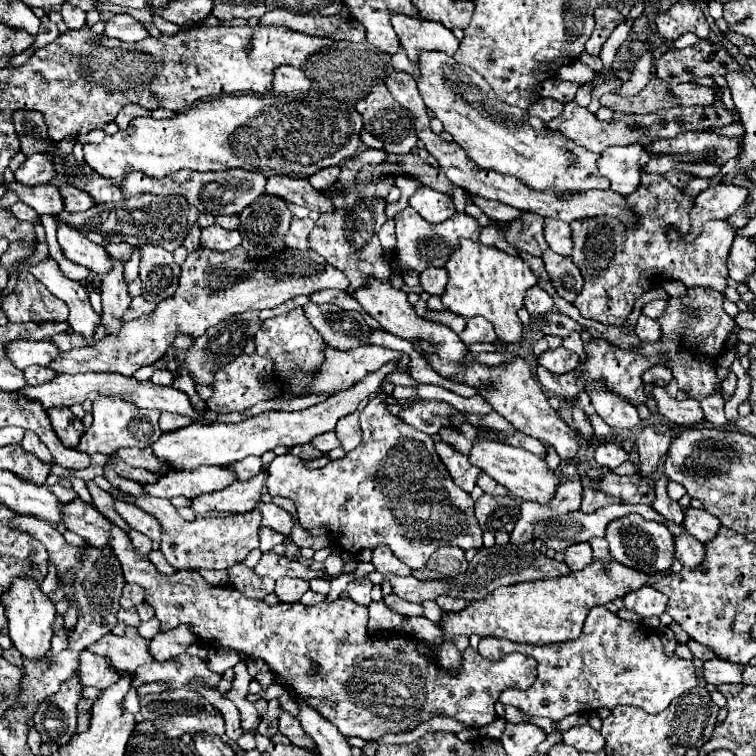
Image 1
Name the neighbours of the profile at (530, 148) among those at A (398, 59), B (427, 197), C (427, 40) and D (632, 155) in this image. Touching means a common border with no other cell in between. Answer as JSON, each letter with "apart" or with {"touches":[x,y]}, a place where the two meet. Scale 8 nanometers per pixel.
{"A":{"touches":[418,70]},"B":"apart","C":{"touches":[432,50]},"D":{"touches":[599,171]}}

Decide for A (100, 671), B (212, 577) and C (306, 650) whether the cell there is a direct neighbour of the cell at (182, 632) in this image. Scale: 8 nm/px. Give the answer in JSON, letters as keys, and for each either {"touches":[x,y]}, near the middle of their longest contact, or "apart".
{"A":"apart","B":"apart","C":{"touches":[182,624]}}

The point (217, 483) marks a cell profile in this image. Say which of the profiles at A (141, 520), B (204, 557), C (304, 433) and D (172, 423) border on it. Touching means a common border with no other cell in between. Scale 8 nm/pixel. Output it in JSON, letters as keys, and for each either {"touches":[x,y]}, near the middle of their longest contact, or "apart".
{"A":"apart","B":{"touches":[153,495]},"C":{"touches":[197,468]},"D":"apart"}

